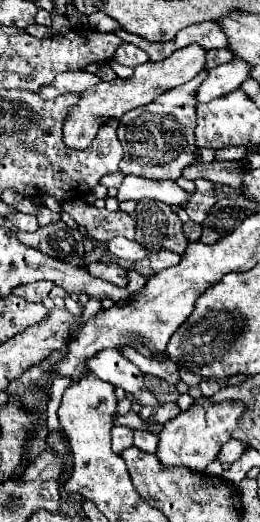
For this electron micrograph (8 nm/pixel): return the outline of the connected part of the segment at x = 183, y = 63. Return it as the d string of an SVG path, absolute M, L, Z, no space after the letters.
M193 43L189 47L183 47L183 49L175 51L171 57L167 57L167 59L163 59L159 63L147 61L145 65L139 65L129 79L101 81L101 83L89 87L89 91L85 91L85 95L81 95L81 101L77 103L77 107L73 107L69 111L69 117L67 117L65 125L63 125L65 145L71 147L71 149L89 147L89 143L93 141L93 137L95 137L97 129L101 127L101 123L107 123L113 117L121 119L121 115L125 111L147 105L155 97L163 95L165 91L191 81L201 69L205 69L205 55L207 55L207 49L197 47L197 43Z

